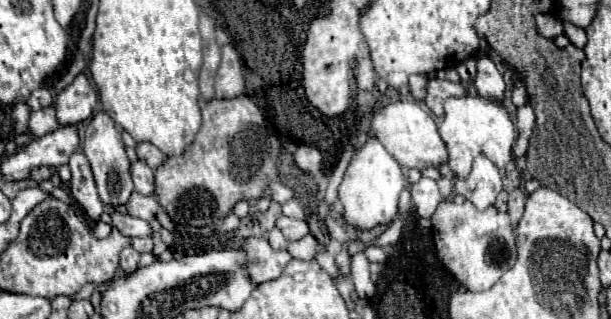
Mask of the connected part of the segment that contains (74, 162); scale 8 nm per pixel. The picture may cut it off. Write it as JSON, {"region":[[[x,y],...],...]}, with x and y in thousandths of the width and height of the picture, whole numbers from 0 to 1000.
{"region":[[[123,476],[113,495],[113,527],[116,527],[116,552],[119,552],[116,558],[116,608],[119,608],[119,621],[139,652],[146,683],[159,696],[172,646],[159,614],[159,589],[155,589],[152,545],[149,545],[142,495],[133,476]]]}

